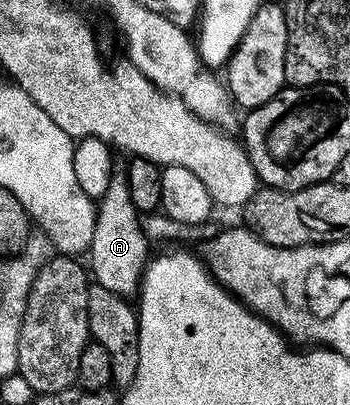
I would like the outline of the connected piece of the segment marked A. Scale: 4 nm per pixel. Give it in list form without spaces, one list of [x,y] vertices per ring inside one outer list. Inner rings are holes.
[[[114,172],[107,191],[99,198],[96,210],[97,221],[93,225],[87,250],[87,265],[91,270],[92,280],[107,287],[107,291],[115,291],[122,295],[136,294],[141,283],[141,275],[151,257],[151,241],[145,236],[143,221],[135,203],[131,203],[131,191],[127,191],[124,172]]]

